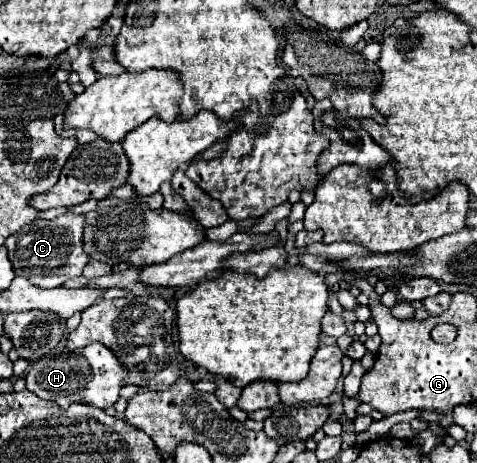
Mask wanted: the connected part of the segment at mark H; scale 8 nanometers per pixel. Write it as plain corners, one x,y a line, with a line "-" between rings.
89,344
85,348
69,350
67,346
59,350
59,354
45,356
33,364
29,374
25,376
27,380
27,390
37,394
43,400
55,400
61,408
69,408
73,402
81,404
91,404
97,408
109,408
115,406
119,400
119,392
125,386
125,366
105,348
103,344

